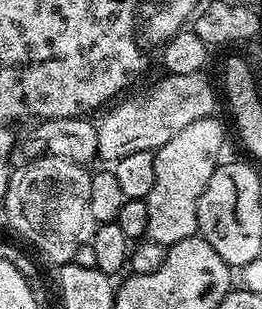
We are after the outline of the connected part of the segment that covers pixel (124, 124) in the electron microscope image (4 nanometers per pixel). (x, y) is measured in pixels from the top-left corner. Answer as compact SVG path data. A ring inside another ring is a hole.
M168 74L164 78L149 92L144 92L141 96L129 95L124 98L129 100L121 99L103 113L105 116L98 120L96 129L98 156L101 161L104 159L115 162L126 158L126 154L151 152L170 142L170 138L174 138L174 134L178 134L180 130L186 130L190 122L198 122L215 113L216 92L204 74Z

